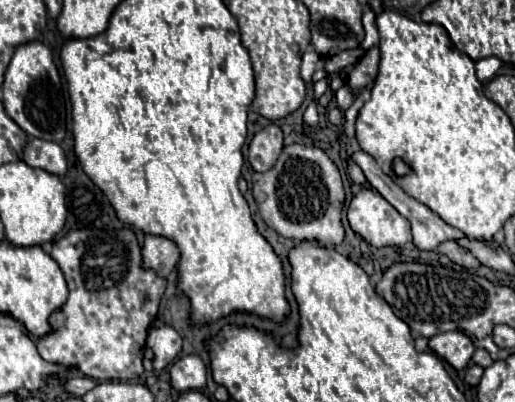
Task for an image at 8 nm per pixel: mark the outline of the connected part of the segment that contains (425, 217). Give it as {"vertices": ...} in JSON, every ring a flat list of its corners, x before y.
{"vertices":[[354,152,352,156,352,162,354,164,358,164,360,168,362,168,362,172,364,172,364,176,368,178,368,182,372,184,372,188,376,188,402,216,406,216,408,220,410,220,410,224,412,224,412,236,414,236,414,244,420,248,420,250,436,250,436,246,440,244,440,242,446,242,446,240,460,240,460,238,466,238,466,234,464,232,460,232,458,228,452,228,452,226,448,226,436,212,432,212,428,206,424,206,424,204,420,204,416,198,412,198,412,196,408,196,390,176,386,176,384,172,382,172,382,168,374,162,374,158,372,156,368,156,366,152]]}

